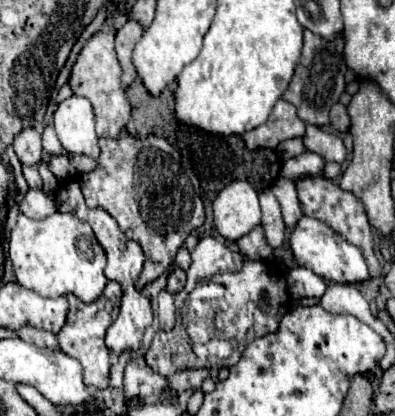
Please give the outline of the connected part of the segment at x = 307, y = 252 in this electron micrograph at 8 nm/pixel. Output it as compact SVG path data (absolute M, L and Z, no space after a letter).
M302 216L294 224L294 228L290 232L290 250L300 266L312 270L316 276L324 278L326 282L360 284L370 278L362 252L354 244L346 242L340 234L336 234L328 224L316 220L316 218Z

